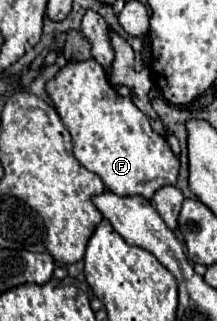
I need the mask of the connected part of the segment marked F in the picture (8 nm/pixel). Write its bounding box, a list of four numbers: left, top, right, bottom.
[45,61,179,199]

